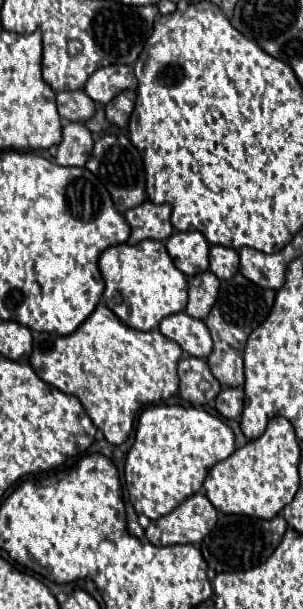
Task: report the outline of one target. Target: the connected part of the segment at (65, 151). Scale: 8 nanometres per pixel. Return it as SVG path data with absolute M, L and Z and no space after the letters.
M68 123L62 129L62 143L58 145L56 163L84 167L92 153L92 135L84 123Z

